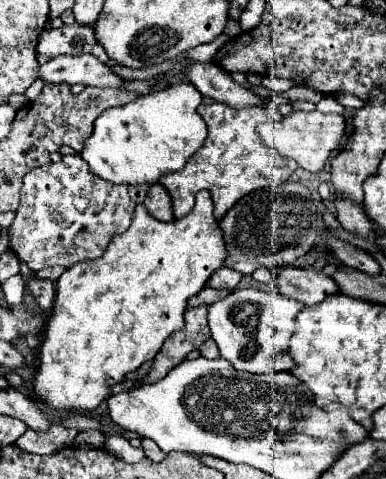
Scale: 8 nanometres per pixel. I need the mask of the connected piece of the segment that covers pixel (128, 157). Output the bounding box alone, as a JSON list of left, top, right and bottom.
[82,82,206,184]

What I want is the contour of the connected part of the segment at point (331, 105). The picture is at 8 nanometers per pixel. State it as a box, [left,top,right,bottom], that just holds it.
[316,96,344,114]

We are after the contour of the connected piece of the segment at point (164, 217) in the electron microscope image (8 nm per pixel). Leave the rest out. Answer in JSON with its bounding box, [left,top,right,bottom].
[144,184,174,222]

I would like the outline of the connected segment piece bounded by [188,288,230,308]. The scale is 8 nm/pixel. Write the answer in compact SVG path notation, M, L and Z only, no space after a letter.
M202 288L198 294L194 294L194 296L188 300L188 308L200 306L200 304L210 306L210 304L214 304L214 302L218 302L218 300L224 300L228 294L230 294L230 290L220 290L220 292L216 292L216 290L212 290L212 288Z

